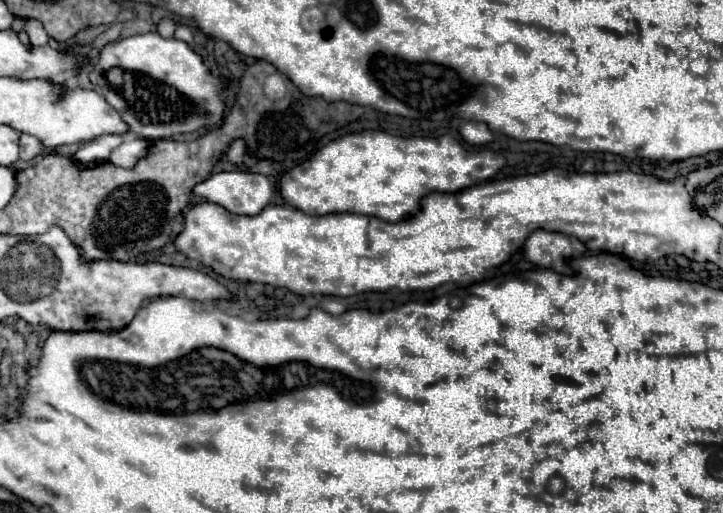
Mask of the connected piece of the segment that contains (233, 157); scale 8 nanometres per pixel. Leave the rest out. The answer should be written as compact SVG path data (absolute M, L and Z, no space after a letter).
M236 140L236 142L232 142L232 146L230 146L230 150L228 150L226 156L228 156L228 160L230 160L232 164L240 166L242 160L244 160L244 150L246 150L244 140Z

